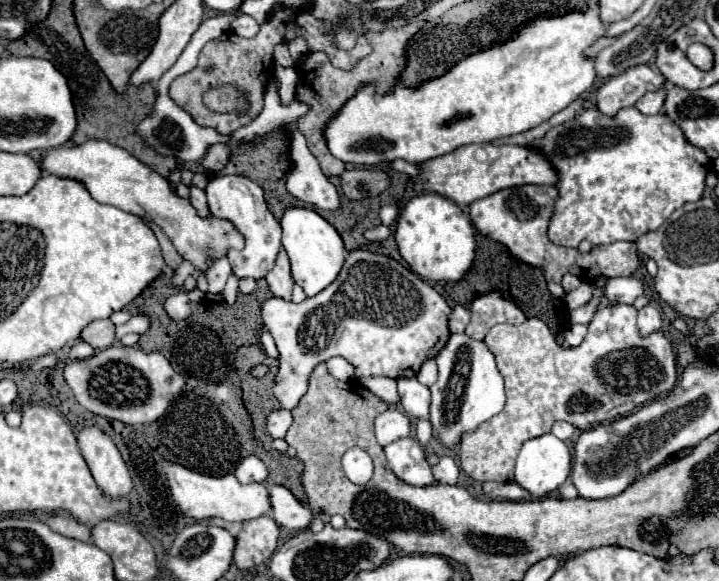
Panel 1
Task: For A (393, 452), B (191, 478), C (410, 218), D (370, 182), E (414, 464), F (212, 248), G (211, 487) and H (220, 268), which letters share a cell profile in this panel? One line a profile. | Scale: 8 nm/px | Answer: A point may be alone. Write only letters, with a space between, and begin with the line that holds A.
A E
B G
C
D
F
H

